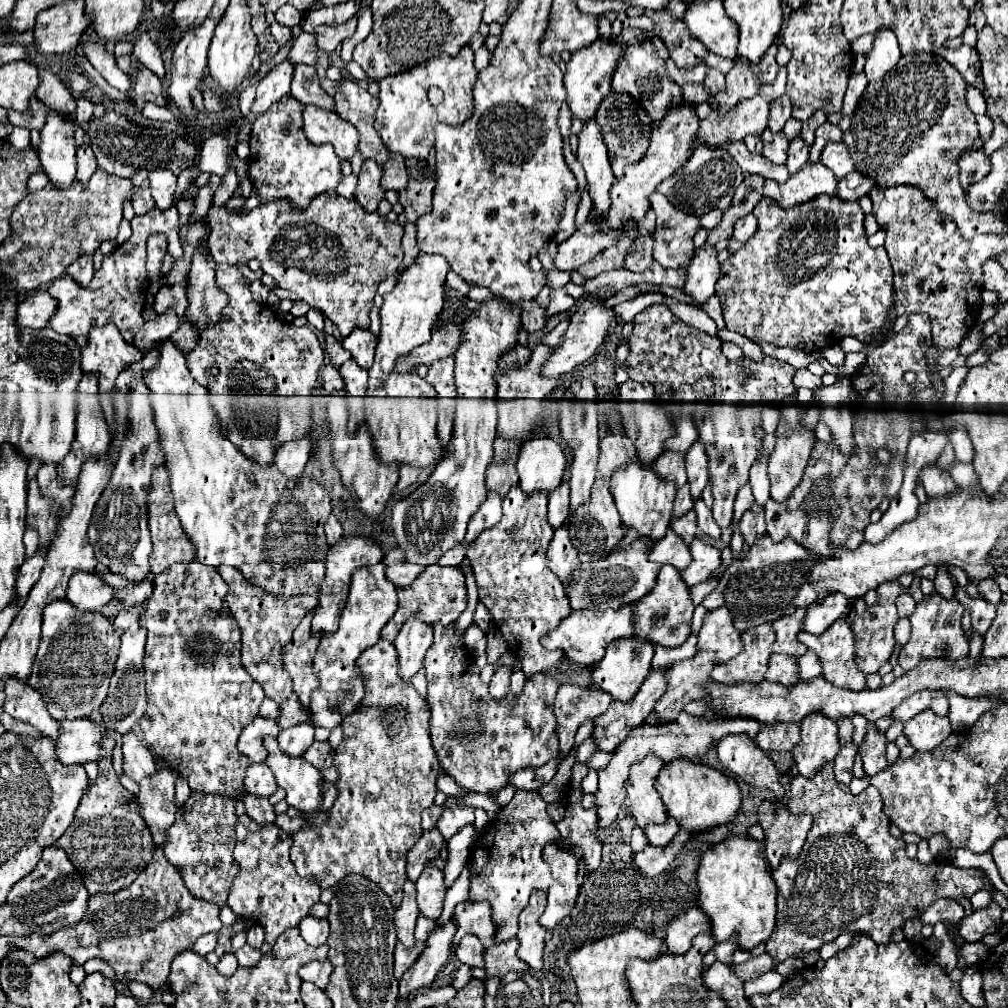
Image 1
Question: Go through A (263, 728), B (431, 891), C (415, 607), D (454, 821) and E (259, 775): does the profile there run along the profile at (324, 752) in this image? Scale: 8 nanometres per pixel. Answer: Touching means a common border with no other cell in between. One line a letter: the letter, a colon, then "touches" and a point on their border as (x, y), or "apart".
A: apart
B: apart
C: apart
D: apart
E: apart

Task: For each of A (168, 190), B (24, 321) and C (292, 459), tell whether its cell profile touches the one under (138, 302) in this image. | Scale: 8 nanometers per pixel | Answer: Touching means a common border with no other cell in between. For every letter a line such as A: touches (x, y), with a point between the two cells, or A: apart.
A: touches (164, 209)
B: touches (54, 309)
C: apart

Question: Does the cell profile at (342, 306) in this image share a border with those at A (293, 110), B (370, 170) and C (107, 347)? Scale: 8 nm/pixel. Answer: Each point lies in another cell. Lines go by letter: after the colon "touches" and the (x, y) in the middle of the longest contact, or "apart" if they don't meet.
A: touches (293, 204)
B: touches (363, 207)
C: apart

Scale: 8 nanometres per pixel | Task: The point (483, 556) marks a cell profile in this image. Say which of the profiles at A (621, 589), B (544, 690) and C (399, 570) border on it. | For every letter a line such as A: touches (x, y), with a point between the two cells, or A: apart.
A: touches (569, 599)
B: touches (537, 673)
C: apart

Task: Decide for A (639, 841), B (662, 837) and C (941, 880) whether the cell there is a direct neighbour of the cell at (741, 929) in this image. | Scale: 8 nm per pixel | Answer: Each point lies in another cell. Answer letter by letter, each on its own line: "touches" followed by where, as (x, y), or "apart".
A: apart
B: apart
C: touches (776, 904)

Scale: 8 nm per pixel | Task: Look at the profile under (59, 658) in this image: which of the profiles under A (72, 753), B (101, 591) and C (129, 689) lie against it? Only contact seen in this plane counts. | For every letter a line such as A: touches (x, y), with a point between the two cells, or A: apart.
A: touches (74, 719)
B: touches (78, 607)
C: touches (114, 665)

